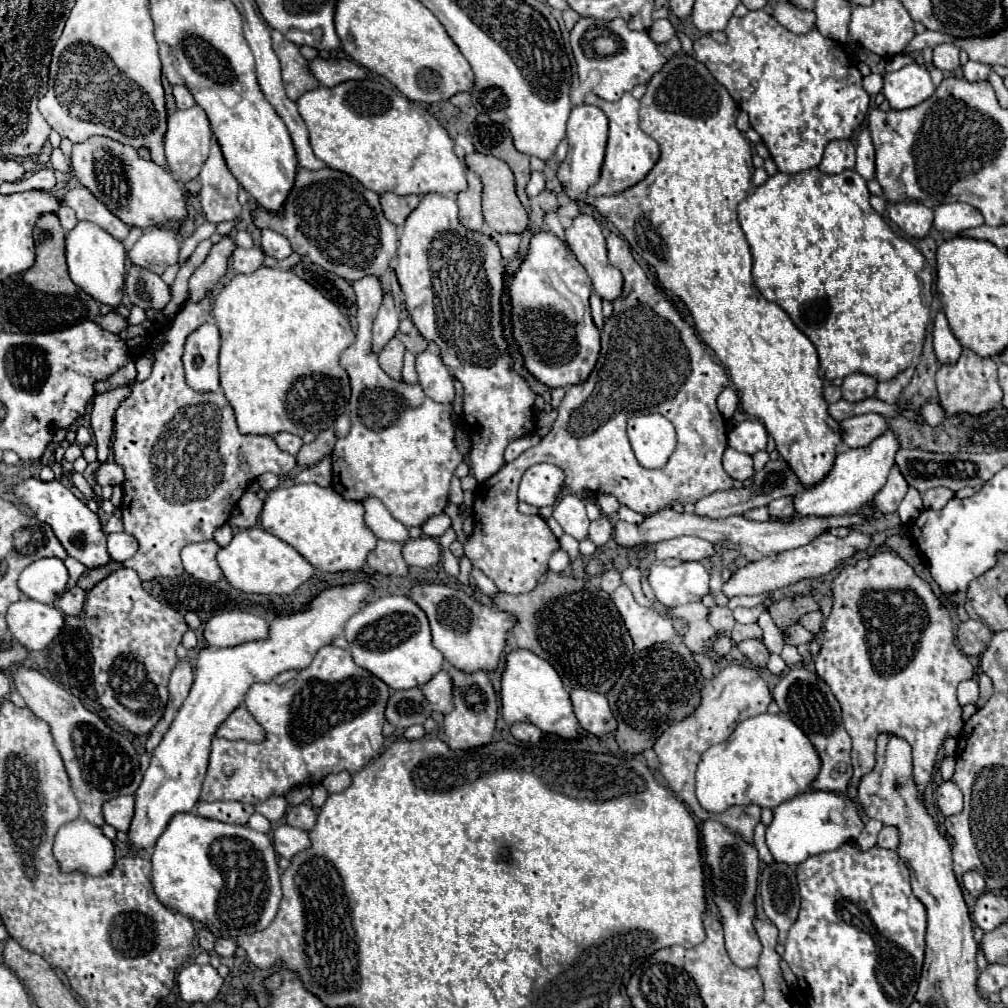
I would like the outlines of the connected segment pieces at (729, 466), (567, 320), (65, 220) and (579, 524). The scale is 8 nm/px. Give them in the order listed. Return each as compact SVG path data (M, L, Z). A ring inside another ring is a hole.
M727 448L723 454L723 468L733 480L747 480L753 476L753 458L749 454Z
M551 232L531 238L529 254L511 282L513 336L525 358L525 368L549 388L581 384L593 372L601 336L589 310L591 280L565 242Z
M61 208L59 212L57 212L57 216L59 216L59 220L61 220L61 226L63 226L63 230L73 230L75 226L77 226L77 216L75 216L75 212L71 210L71 208Z
M567 494L563 496L557 504L555 504L555 512L553 518L561 524L561 528L565 530L565 534L573 536L575 540L585 540L589 534L589 518L585 514L585 500L575 496L575 494Z

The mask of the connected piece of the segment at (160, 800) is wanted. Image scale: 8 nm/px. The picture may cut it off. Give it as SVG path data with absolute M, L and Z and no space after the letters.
M359 582L323 590L305 612L279 616L271 622L269 638L239 644L235 648L203 648L195 666L193 688L177 712L171 728L151 756L151 764L135 792L135 816L129 828L129 840L135 848L147 848L157 842L175 814L191 812L199 800L201 784L207 772L211 742L217 728L229 714L245 702L245 694L255 682L271 682L285 670L303 670L311 664L319 648L333 642L343 632L345 622L361 608L371 594L371 586Z

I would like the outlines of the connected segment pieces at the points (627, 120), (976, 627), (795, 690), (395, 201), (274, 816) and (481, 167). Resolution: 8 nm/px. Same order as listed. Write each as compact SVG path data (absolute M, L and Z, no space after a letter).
M625 92L619 102L605 102L605 100L599 100L595 94L587 94L583 104L601 108L605 112L605 116L609 118L607 158L601 168L599 182L587 194L613 196L613 194L619 194L619 192L635 186L637 182L641 182L651 172L651 168L657 164L661 152L659 152L659 144L639 128L639 100L635 100L631 96L631 92Z
M967 620L959 626L957 642L967 656L979 656L991 640L991 630L979 620Z
M803 666L787 670L777 686L773 688L773 700L779 704L781 714L791 718L813 742L821 756L821 772L813 782L813 790L835 790L843 792L853 776L851 768L851 738L843 728L841 720L841 708L835 700L829 686L817 676L817 672L811 672Z
M383 194L381 196L381 208L385 218L395 224L397 228L401 228L407 220L407 216L417 208L419 204L419 196L395 196L395 194Z
M281 796L279 798L269 798L263 804L257 804L255 812L263 814L271 822L279 822L285 816L285 812L287 812L287 800L281 798Z
M477 152L469 154L465 158L465 162L483 180L483 186L485 186L483 188L483 218L489 224L489 228L499 234L523 234L529 226L529 214L515 194L515 178L513 178L509 164L495 156L485 156L485 154L477 154Z

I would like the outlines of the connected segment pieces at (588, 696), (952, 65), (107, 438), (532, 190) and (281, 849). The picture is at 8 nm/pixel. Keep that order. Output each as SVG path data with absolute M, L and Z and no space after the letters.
M573 690L571 702L581 728L587 730L589 734L601 738L605 734L617 732L617 720L611 712L605 694L591 692L591 690Z
M939 44L933 48L933 66L943 72L959 70L959 48L953 44Z
M123 384L109 392L97 394L93 400L91 428L93 428L95 442L97 442L99 462L107 460L109 442L111 442L111 434L113 434L113 416L115 416L115 410L121 406L121 402L129 396L129 392L131 392L131 384Z
M533 172L531 180L527 184L527 194L529 196L537 196L543 190L545 190L545 174L543 172Z
M279 824L273 832L273 846L279 856L293 858L295 854L307 850L311 846L311 840L309 840L307 832L293 828L289 824Z

